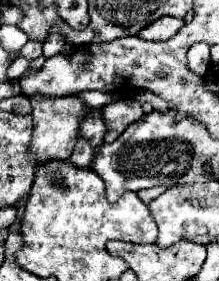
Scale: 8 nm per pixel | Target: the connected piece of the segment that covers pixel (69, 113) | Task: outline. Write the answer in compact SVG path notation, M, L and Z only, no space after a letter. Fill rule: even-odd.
M34 95L30 97L30 103L34 117L34 135L28 149L34 155L34 165L46 163L48 159L68 161L78 139L80 121L88 113L88 105L84 105L76 97L46 97L46 95Z

